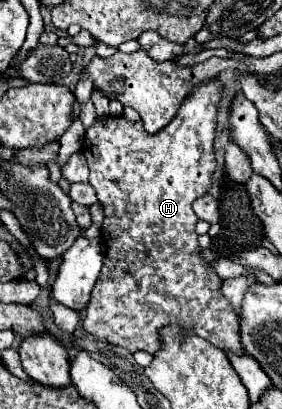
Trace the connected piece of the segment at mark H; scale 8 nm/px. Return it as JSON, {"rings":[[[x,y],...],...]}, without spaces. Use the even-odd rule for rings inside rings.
{"rings":[[[216,79],[204,81],[186,97],[174,121],[152,137],[142,129],[140,121],[132,123],[112,115],[98,117],[94,125],[86,129],[84,157],[90,167],[90,185],[94,187],[106,217],[102,223],[104,267],[92,289],[84,329],[94,337],[104,337],[108,343],[128,349],[130,353],[138,349],[156,353],[160,347],[158,329],[170,323],[192,327],[196,335],[220,349],[240,349],[238,317],[218,291],[222,279],[210,271],[206,261],[198,255],[200,245],[194,231],[198,217],[192,211],[192,201],[206,195],[212,187],[212,173],[216,169],[214,129],[220,87],[222,85]]]}

